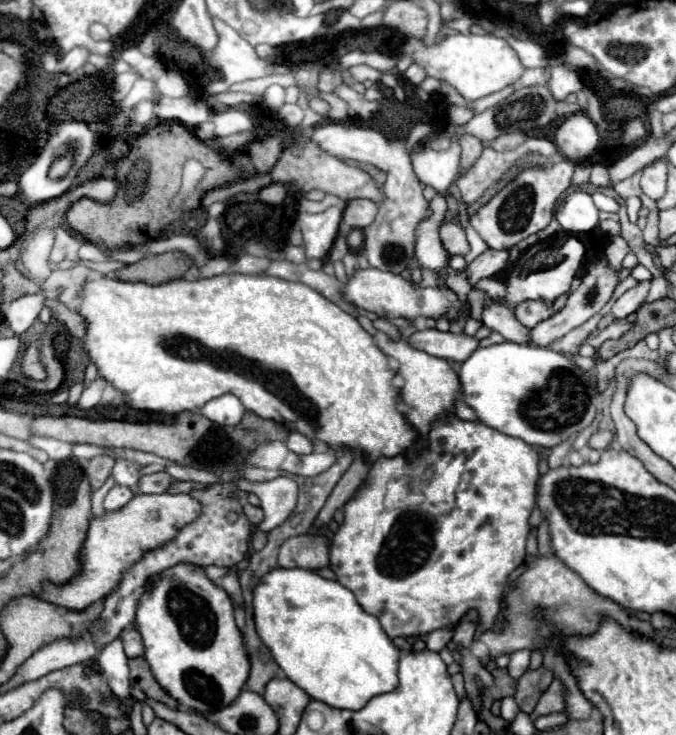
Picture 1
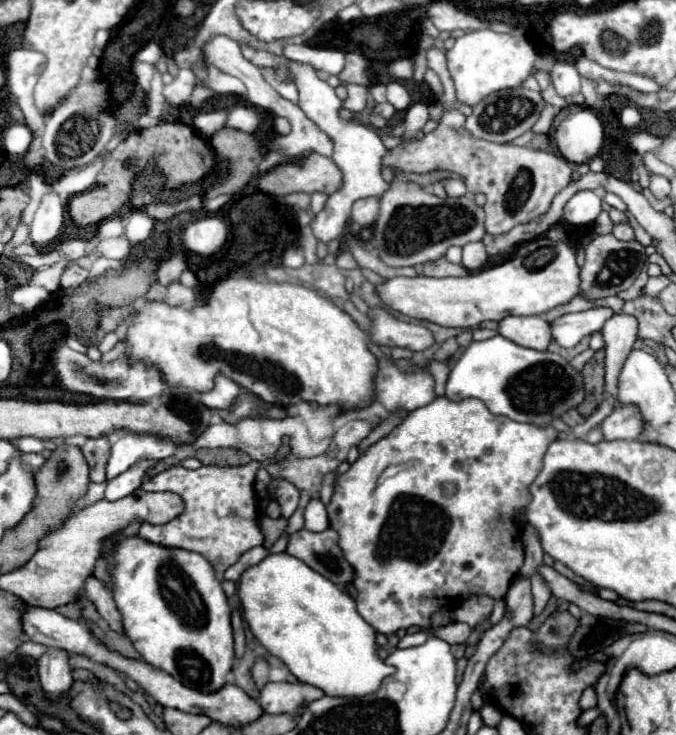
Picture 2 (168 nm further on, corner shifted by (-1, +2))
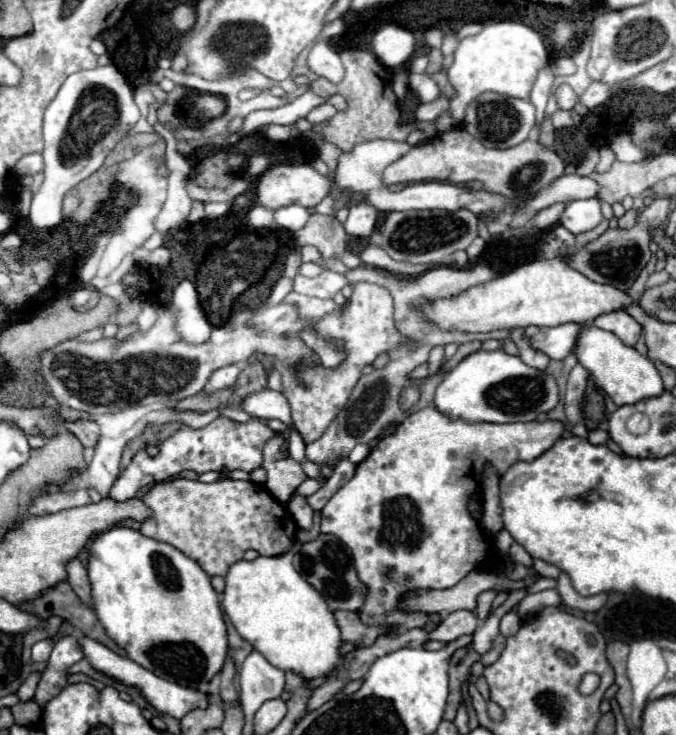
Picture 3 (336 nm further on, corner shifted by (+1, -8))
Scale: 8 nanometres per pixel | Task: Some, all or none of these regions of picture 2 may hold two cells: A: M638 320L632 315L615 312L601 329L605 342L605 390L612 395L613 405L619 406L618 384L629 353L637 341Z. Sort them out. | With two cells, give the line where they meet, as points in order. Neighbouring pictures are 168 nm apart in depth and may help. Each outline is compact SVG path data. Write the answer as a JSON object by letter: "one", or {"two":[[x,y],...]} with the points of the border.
{"A":"one"}

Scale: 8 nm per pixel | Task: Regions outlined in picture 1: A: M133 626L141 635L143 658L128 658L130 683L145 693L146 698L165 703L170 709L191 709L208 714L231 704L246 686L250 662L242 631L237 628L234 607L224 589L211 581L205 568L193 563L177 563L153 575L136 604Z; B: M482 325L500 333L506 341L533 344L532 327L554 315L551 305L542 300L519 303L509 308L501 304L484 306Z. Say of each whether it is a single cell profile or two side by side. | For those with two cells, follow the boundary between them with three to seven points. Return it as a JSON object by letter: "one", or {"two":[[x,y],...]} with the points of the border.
{"A":{"two":[[143,657],[154,678],[176,700],[181,708]]},"B":{"two":[[512,308],[514,315],[523,324],[531,328]]}}

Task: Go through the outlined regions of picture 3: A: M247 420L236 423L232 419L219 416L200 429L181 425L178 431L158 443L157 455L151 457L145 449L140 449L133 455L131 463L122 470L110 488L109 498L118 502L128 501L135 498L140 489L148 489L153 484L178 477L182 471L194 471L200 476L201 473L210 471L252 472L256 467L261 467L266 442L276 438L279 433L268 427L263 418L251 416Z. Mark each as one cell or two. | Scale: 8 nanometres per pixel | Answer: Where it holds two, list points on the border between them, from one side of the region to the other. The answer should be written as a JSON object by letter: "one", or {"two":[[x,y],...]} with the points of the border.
{"A":"one"}

